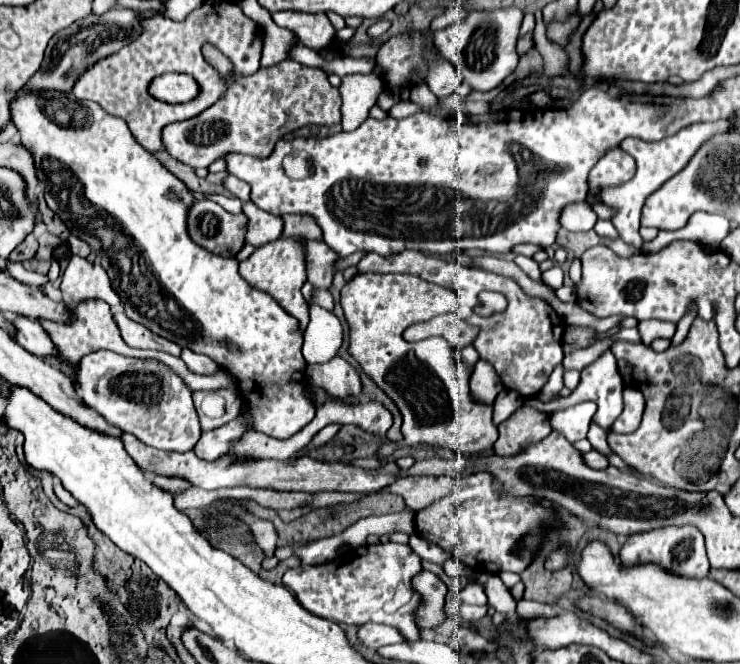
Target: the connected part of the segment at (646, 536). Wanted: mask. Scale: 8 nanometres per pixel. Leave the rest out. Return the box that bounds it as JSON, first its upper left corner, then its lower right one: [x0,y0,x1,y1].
[619,526,709,578]

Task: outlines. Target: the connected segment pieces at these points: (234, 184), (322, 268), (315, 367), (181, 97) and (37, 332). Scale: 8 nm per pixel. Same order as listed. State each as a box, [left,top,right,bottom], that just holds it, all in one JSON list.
[[225,176,249,202],[307,240,339,288],[309,358,363,398],[149,74,197,104],[15,318,59,358]]

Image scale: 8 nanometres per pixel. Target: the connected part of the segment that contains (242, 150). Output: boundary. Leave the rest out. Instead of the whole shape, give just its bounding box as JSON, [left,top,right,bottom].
[165,44,341,168]

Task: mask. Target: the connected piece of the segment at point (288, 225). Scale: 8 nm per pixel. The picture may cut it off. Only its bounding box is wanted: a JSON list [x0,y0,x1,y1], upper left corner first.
[283,214,323,240]

